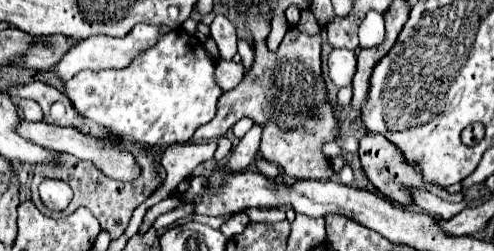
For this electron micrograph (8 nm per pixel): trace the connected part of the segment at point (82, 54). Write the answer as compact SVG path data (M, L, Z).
M138 25L134 27L134 31L130 31L126 37L108 37L108 35L96 35L96 37L88 37L78 41L58 63L56 73L60 75L62 81L72 79L76 73L90 69L90 71L100 71L100 69L122 69L128 67L132 63L132 59L136 59L140 53L144 53L146 49L154 47L158 43L158 39L162 37L162 27L150 27L150 25Z

